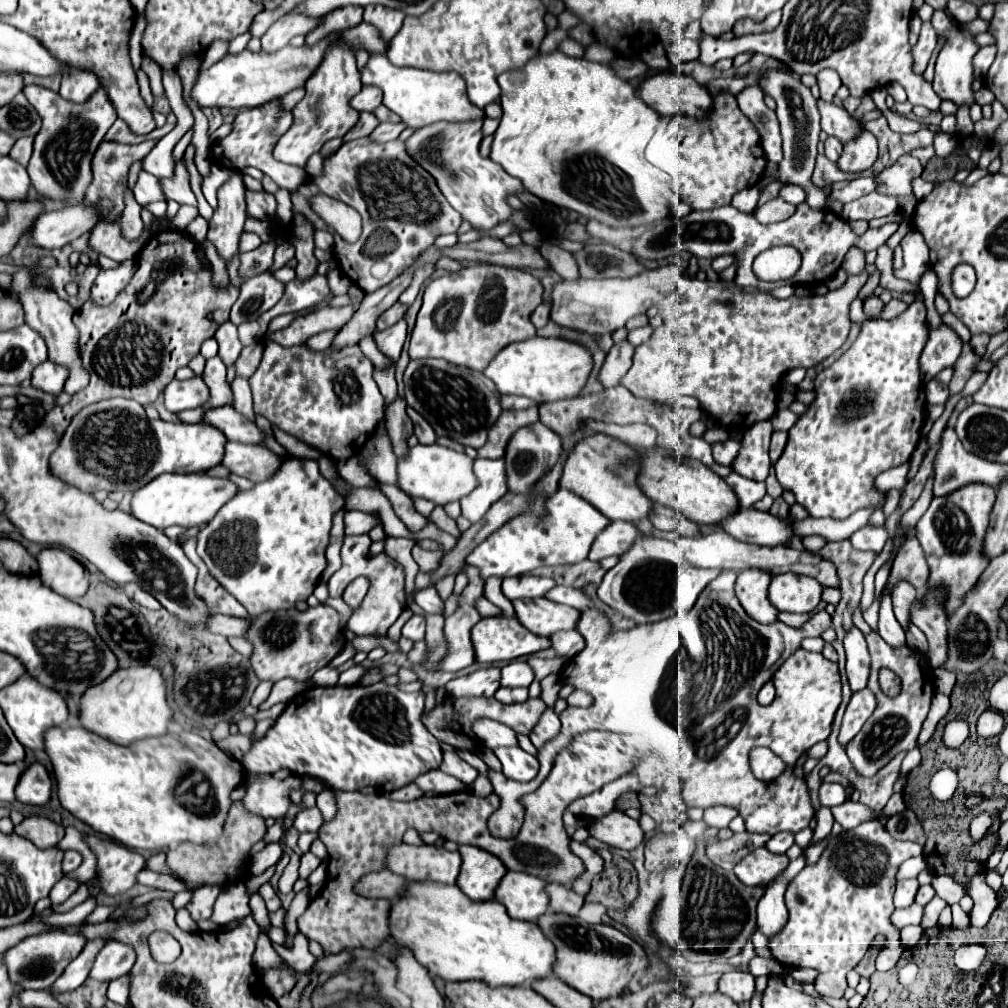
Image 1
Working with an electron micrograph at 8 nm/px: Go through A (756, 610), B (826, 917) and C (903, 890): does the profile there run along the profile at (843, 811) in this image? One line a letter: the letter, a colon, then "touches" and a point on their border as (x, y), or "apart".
A: apart
B: touches (860, 823)
C: apart

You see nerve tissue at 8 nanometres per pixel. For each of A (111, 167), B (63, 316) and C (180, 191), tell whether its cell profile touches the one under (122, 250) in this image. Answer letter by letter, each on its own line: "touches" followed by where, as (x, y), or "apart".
A: touches (108, 221)
B: apart
C: apart

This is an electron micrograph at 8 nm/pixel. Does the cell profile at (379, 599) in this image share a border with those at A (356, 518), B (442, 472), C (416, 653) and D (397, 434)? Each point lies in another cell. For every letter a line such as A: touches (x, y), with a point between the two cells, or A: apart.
A: touches (356, 534)
B: apart
C: apart
D: apart

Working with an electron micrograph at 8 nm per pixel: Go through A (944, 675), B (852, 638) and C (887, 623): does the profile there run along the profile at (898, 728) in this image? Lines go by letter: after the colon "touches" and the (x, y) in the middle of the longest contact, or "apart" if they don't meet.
A: touches (933, 680)
B: touches (870, 657)
C: touches (889, 643)

